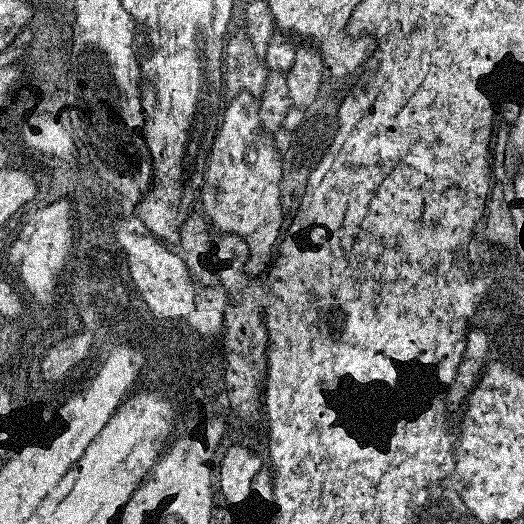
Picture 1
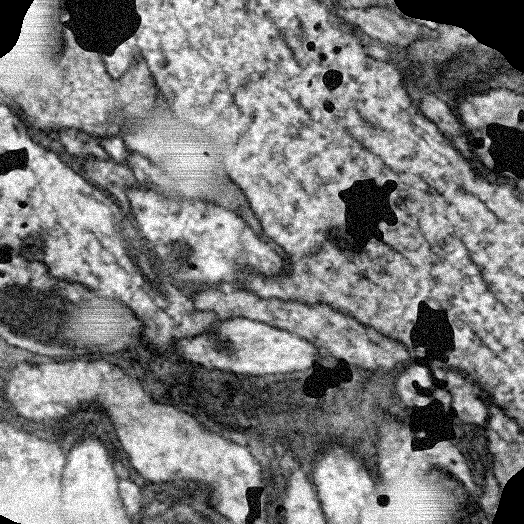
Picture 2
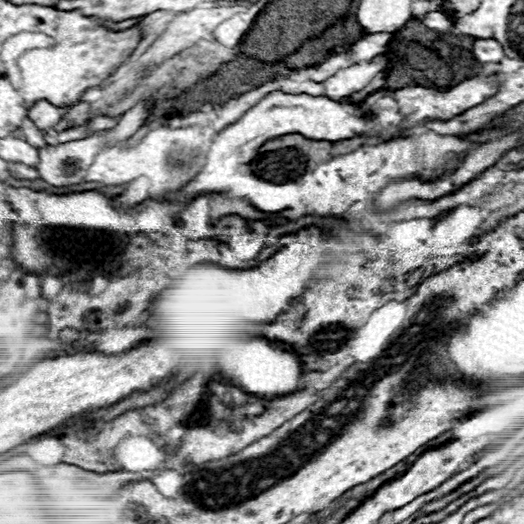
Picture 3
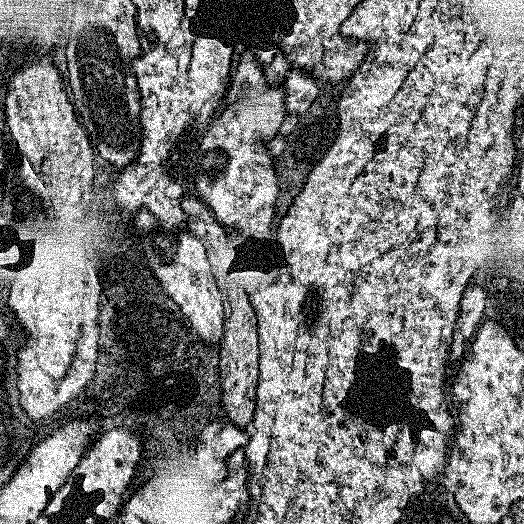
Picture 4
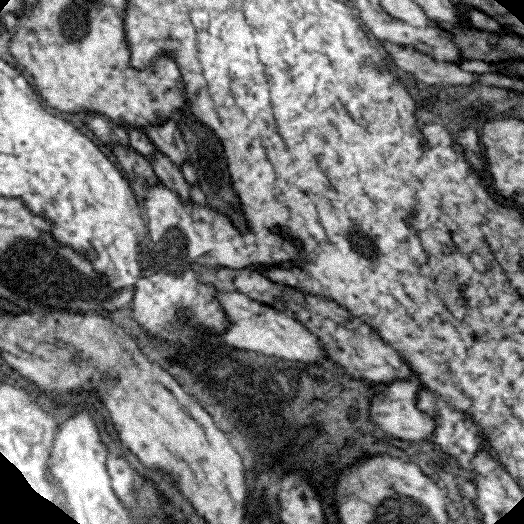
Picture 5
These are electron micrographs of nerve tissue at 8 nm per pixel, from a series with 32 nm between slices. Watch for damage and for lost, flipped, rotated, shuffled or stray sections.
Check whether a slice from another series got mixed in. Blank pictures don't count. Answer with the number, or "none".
3

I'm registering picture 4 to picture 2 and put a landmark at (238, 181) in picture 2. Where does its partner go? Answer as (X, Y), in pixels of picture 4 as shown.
(313, 180)

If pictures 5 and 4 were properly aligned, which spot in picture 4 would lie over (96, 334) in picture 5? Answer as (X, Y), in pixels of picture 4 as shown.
(77, 156)

